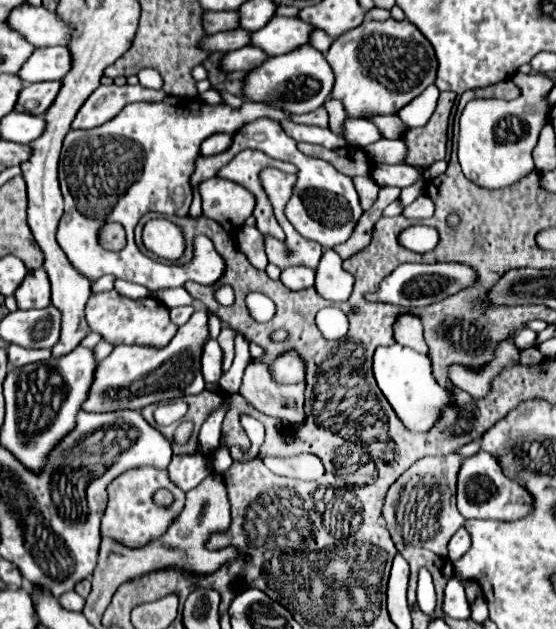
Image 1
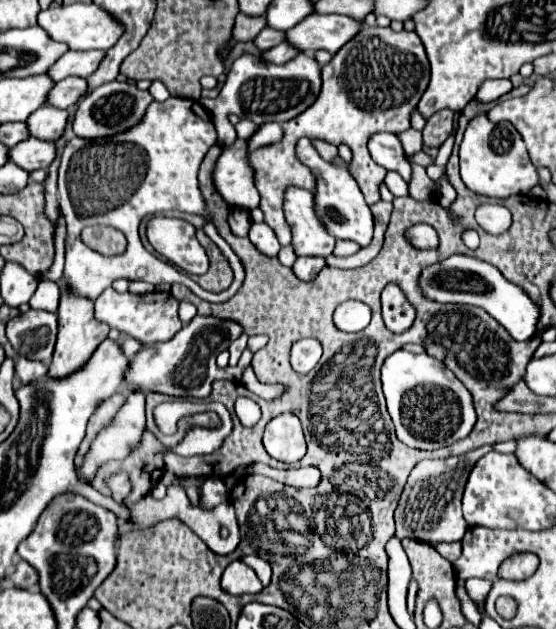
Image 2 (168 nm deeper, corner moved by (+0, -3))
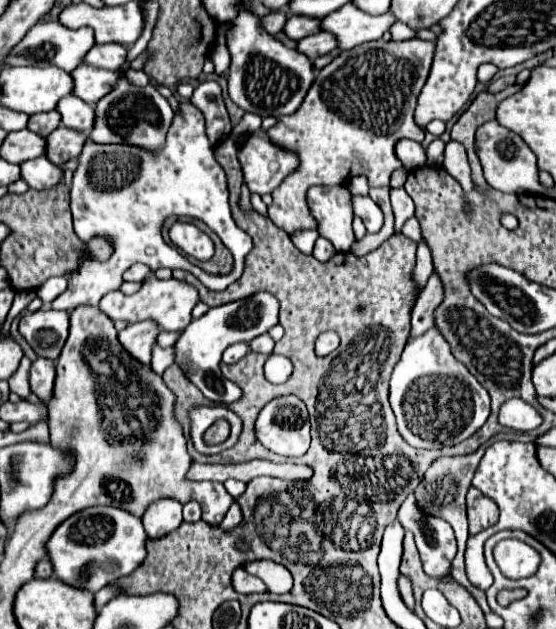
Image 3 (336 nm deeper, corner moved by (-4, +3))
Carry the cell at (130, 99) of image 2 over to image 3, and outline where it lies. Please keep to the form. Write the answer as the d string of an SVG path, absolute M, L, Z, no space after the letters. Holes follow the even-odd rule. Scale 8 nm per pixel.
M142 36L136 40L134 46L128 48L128 62L124 62L124 66L120 68L120 76L116 80L116 86L112 88L112 92L108 92L104 98L100 98L100 102L96 102L96 126L92 128L92 132L88 134L88 138L92 142L102 142L102 144L116 144L116 142L126 142L126 144L136 144L148 150L160 150L164 146L164 136L168 132L168 126L172 122L172 106L168 104L168 100L164 96L158 94L158 90L154 86L132 86L126 78L124 78L124 70L130 68L130 62L140 56L146 48L148 40L144 40Z

